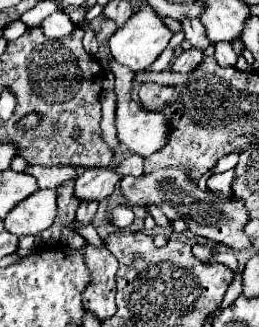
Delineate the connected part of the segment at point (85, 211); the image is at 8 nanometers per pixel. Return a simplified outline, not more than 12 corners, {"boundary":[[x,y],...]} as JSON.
{"boundary":[[97,201],[82,202],[77,210],[80,224],[91,223],[96,214]]}

